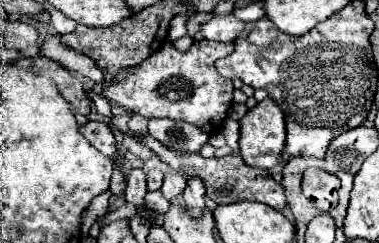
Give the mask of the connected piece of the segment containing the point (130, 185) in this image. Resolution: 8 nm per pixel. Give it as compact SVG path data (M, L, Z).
M133 168L131 174L129 174L125 198L127 198L127 202L131 202L135 206L145 206L145 202L143 202L145 194L147 194L147 178L145 178L145 172L141 168Z

